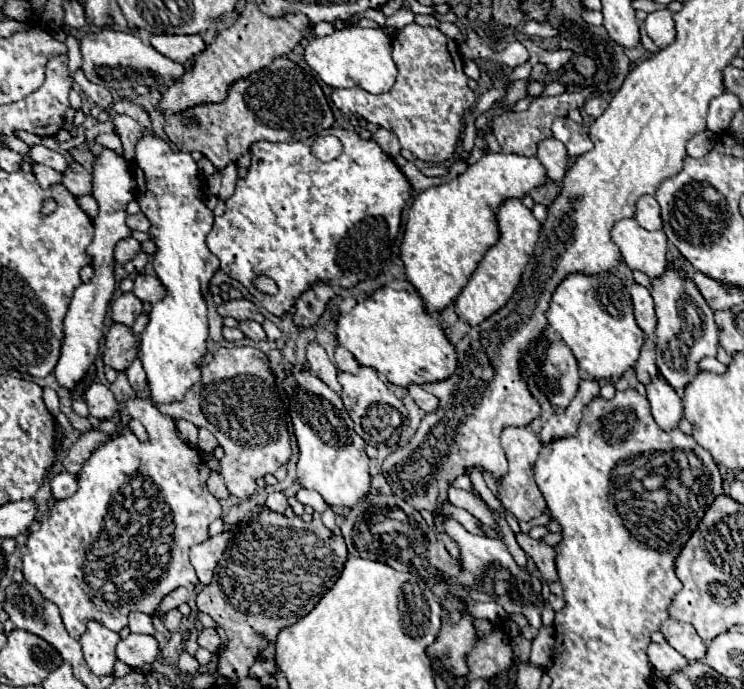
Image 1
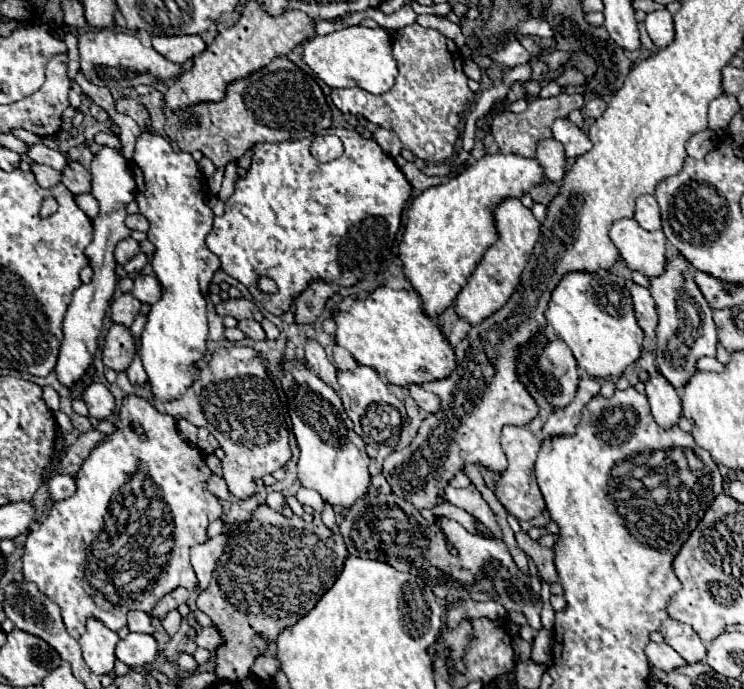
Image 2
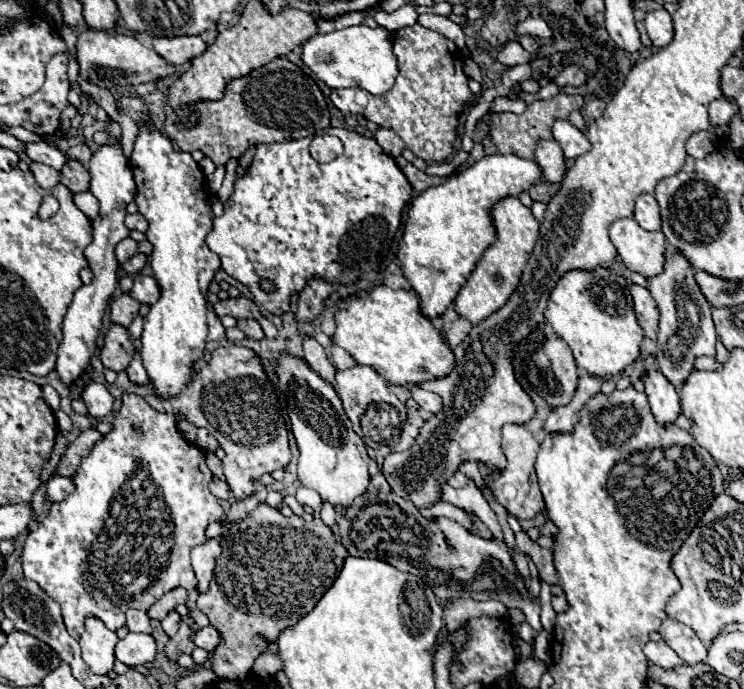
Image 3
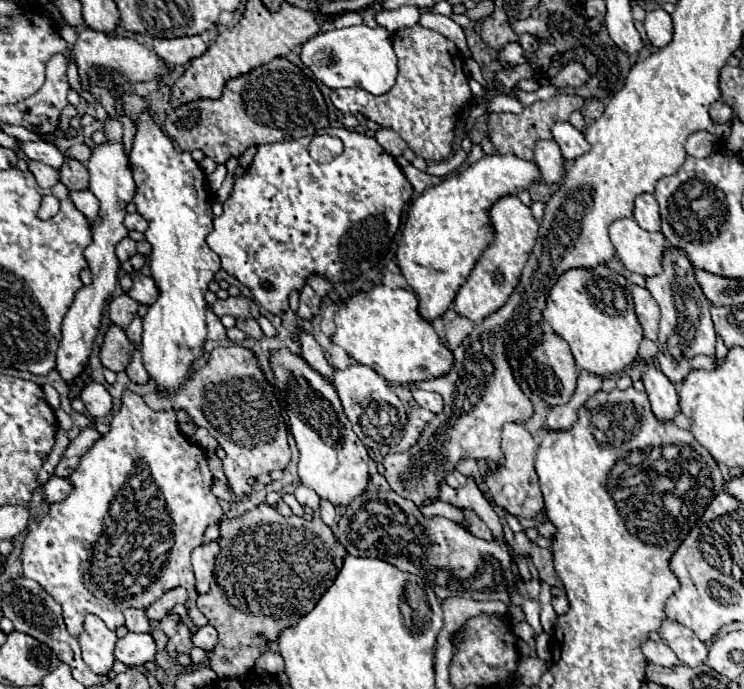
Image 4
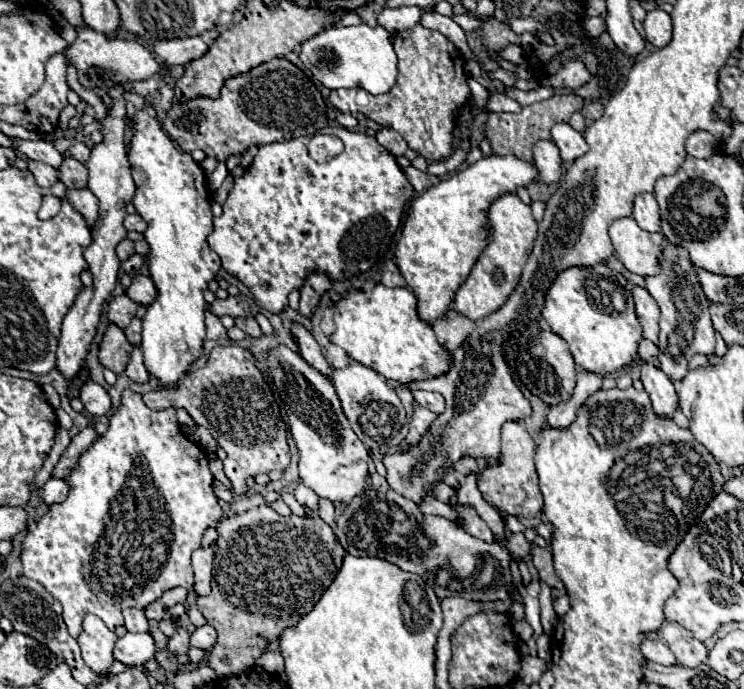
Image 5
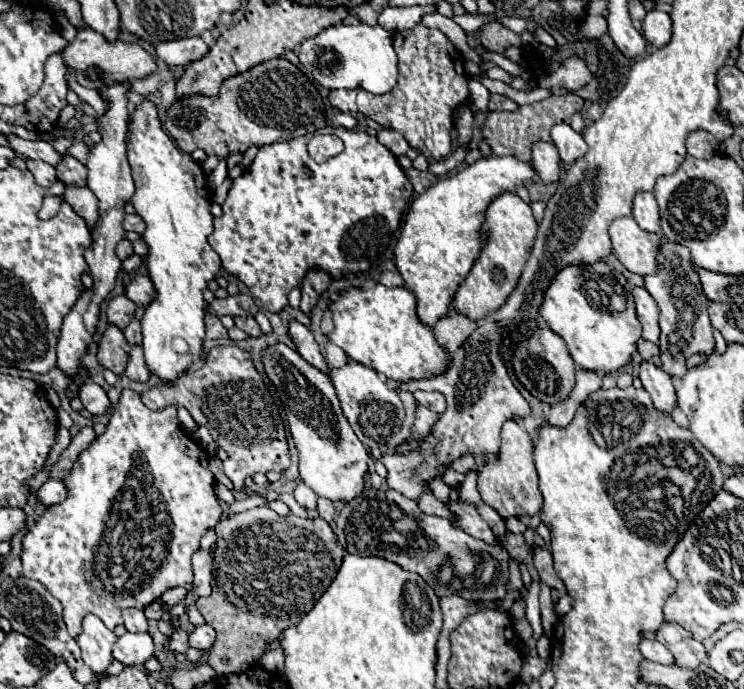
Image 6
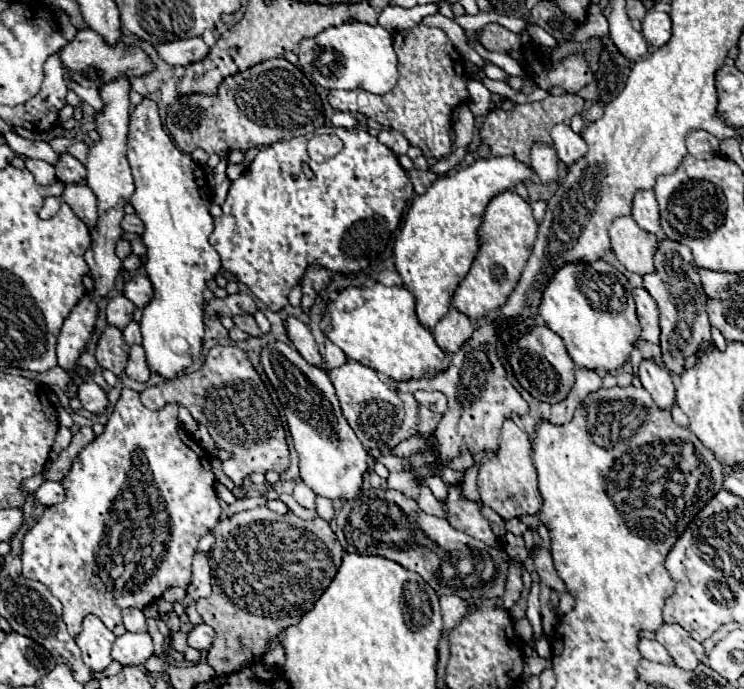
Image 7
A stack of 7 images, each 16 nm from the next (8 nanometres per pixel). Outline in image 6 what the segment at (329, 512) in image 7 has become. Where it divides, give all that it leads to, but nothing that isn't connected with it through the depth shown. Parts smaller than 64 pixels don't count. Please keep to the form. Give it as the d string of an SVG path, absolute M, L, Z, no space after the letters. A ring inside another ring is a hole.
M319 497L317 504L320 518L324 518L326 522L332 522L332 520L334 520L334 506L332 501L328 500L327 498Z

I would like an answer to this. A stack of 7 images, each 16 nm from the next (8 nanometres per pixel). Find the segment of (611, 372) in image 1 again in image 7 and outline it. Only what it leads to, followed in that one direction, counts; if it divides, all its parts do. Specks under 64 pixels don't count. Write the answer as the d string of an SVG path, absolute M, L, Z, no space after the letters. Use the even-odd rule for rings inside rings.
M606 260L568 262L560 266L542 292L538 316L564 340L574 364L598 372L610 372L622 366L632 352L632 344L640 338L630 282Z

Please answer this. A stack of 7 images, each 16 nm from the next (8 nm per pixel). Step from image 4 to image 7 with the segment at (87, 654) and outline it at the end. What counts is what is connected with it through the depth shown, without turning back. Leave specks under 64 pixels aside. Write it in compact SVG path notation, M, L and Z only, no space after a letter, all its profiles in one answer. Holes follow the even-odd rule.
M88 614L84 618L84 628L76 636L76 644L82 650L82 660L92 670L104 670L110 662L110 648L116 636L102 624L100 618Z

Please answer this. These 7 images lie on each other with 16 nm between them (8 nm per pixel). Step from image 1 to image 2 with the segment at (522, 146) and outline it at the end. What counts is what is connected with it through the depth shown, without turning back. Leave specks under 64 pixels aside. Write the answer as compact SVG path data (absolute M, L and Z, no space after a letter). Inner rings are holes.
M558 94L554 98L538 98L528 104L528 108L522 114L514 112L502 112L502 114L492 114L490 120L490 134L494 136L498 148L502 154L516 154L522 158L534 158L536 144L544 138L552 138L552 124L556 118L568 118L572 110L578 110L584 106L584 96L582 94Z

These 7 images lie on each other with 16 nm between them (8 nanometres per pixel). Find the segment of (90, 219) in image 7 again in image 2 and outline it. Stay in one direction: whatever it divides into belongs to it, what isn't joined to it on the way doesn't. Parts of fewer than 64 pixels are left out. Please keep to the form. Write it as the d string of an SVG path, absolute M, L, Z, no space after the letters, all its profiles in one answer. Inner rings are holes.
M86 192L86 194L76 194L74 202L78 204L78 208L88 216L88 218L96 218L98 216L98 200Z

